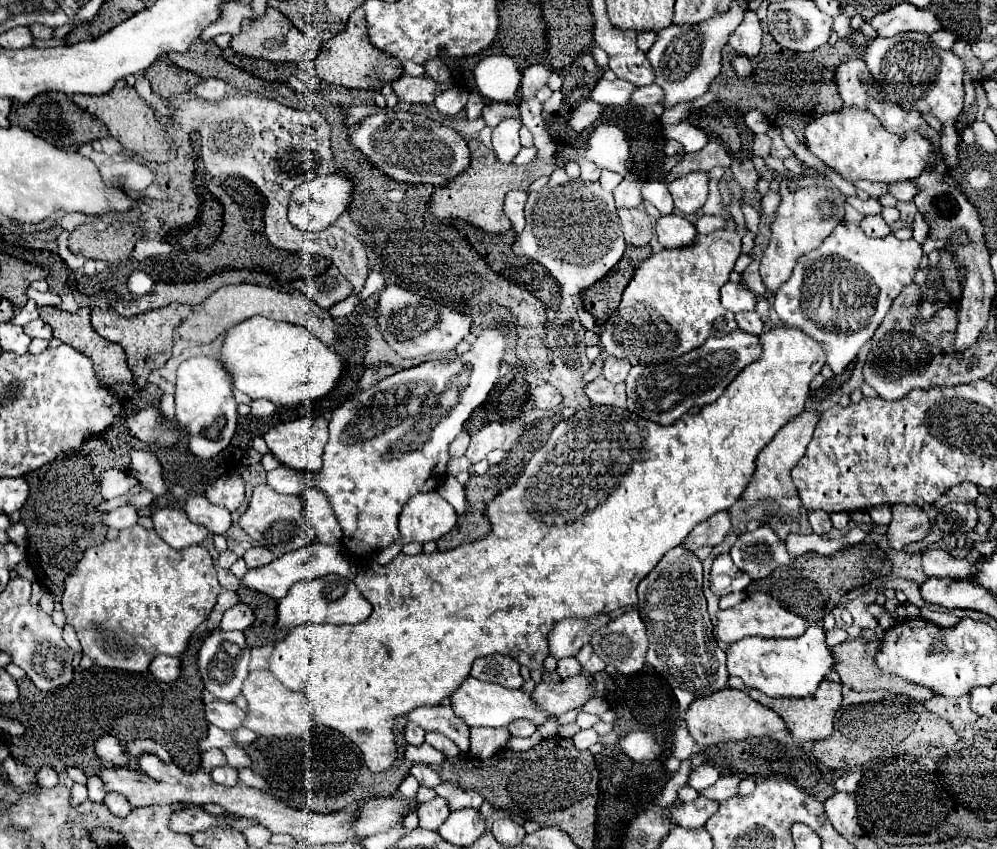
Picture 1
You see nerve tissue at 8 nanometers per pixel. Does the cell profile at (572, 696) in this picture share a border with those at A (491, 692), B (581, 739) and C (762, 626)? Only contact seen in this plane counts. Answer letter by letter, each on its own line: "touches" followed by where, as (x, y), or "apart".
A: touches (536, 707)
B: apart
C: apart

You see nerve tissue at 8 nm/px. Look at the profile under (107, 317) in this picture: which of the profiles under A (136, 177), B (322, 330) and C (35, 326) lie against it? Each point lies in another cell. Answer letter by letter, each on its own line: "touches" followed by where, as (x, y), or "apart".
A: apart
B: touches (183, 320)
C: apart

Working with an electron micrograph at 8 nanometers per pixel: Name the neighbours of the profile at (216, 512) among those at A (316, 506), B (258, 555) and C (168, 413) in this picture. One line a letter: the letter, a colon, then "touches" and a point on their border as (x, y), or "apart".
A: apart
B: apart
C: apart

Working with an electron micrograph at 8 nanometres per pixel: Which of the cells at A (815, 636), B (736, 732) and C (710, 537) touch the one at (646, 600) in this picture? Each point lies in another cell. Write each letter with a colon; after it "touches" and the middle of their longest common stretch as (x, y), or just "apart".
A: touches (725, 663)
B: touches (704, 695)
C: touches (686, 549)

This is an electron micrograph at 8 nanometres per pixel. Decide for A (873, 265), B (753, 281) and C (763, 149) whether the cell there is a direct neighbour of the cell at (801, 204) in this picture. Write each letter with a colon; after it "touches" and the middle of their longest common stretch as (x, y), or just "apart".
A: touches (803, 254)
B: touches (761, 276)
C: apart

